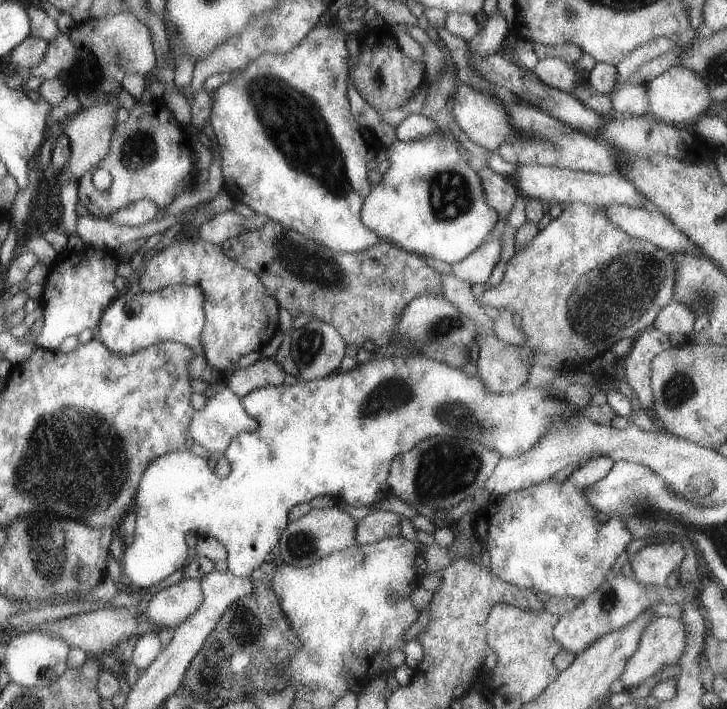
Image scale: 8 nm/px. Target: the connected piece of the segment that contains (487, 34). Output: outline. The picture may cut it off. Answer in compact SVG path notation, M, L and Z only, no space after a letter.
M496 8L496 12L488 16L486 26L479 30L474 39L467 42L470 54L484 58L488 54L498 53L509 31L504 14Z

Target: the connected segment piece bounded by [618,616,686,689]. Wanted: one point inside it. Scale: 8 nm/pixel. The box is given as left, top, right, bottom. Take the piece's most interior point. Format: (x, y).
(663, 642)

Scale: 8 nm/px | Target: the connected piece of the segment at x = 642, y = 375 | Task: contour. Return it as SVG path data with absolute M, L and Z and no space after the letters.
M648 328L633 342L632 349L624 360L624 378L626 391L638 398L646 411L653 408L653 394L651 390L650 372L652 360L670 348L669 337L656 328Z

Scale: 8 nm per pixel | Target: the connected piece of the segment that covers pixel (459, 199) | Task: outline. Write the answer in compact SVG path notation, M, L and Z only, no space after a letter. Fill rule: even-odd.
M444 118L441 121L444 123L443 130L434 130L432 134L412 142L397 139L385 147L390 166L382 180L366 196L360 220L366 228L374 230L380 239L388 238L391 244L404 248L406 252L433 257L452 265L468 258L489 240L489 234L499 217L498 212L486 204L482 180L477 172L478 165L474 159L469 160L465 150L460 148L458 141L447 131Z

